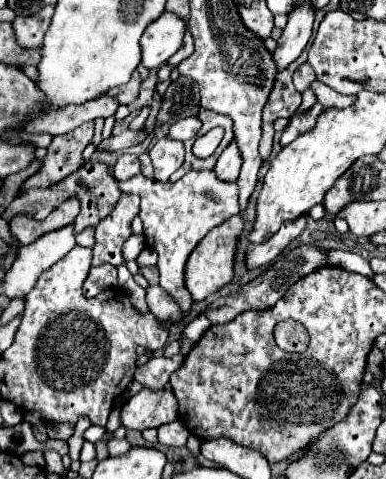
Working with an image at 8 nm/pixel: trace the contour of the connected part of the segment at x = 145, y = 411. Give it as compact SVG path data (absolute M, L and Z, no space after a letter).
M144 387L142 391L138 391L136 395L132 395L126 405L122 407L122 425L126 429L138 429L144 431L148 427L160 427L164 423L172 423L178 419L178 401L174 397L174 393L170 389L148 389Z

